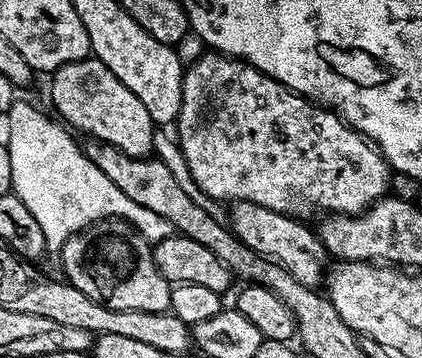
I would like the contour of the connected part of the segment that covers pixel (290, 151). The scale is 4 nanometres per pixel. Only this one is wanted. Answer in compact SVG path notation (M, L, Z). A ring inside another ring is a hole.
M208 52L205 58L198 59L193 66L189 65L185 69L182 80L182 108L176 117L174 129L176 129L176 138L180 141L180 154L184 157L185 164L188 165L188 174L192 177L193 184L206 197L213 198L216 202L228 202L227 204L253 202L262 208L281 212L300 212L296 210L304 210L307 206L325 206L329 215L350 214L355 216L370 209L390 190L390 167L385 162L384 155L364 135L359 134L353 126L349 126L332 110L309 102L300 94L295 94L293 90L286 88L278 80L266 76L261 70L251 66L250 63L241 62L238 58L230 58L219 52Z

